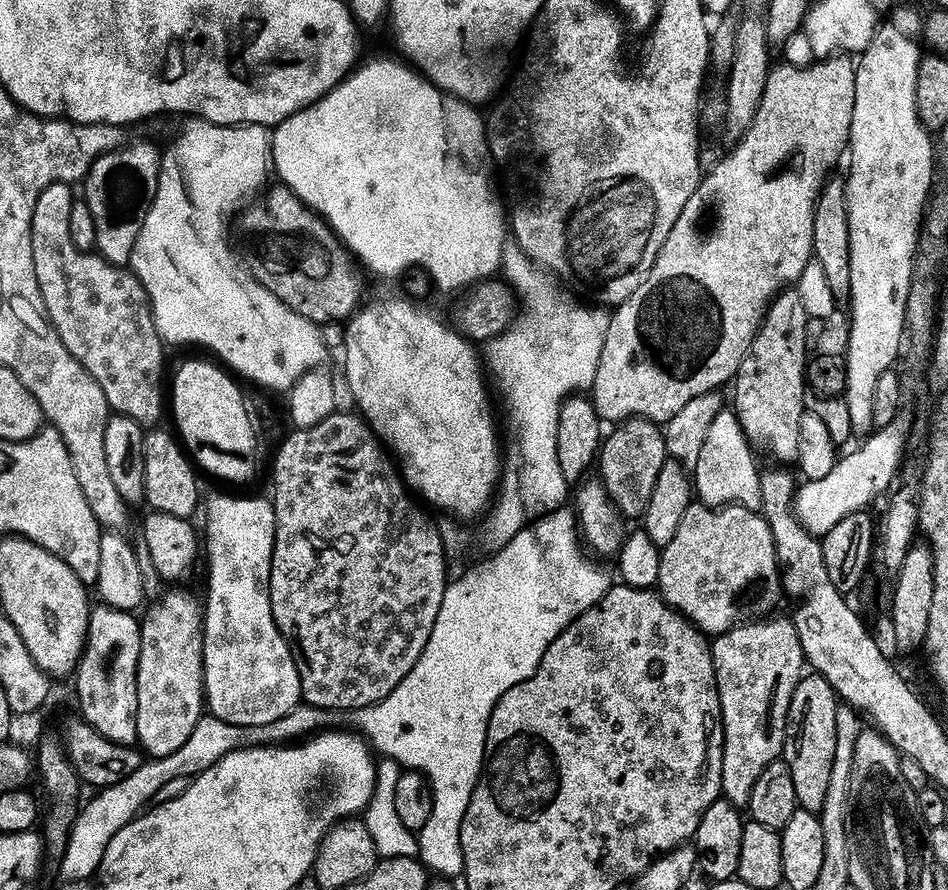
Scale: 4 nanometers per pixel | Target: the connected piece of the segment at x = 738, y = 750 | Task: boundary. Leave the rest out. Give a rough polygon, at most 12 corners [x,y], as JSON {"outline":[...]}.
{"outline":[[791,619],[710,644],[736,802],[783,753],[806,668]]}

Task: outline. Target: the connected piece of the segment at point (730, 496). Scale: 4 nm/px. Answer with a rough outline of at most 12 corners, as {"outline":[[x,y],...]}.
{"outline":[[735,411],[719,412],[694,469],[709,506],[759,505],[761,469]]}

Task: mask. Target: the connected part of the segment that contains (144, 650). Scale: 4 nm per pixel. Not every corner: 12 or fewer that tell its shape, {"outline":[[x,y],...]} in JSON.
{"outline":[[180,586],[140,620],[136,738],[174,754],[200,721],[201,603]]}

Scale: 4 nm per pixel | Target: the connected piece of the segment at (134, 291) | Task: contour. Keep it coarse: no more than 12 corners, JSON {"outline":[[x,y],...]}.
{"outline":[[38,194],[32,257],[62,346],[113,413],[156,426],[166,345],[142,282]]}

